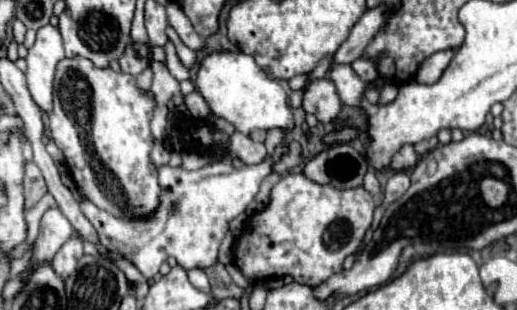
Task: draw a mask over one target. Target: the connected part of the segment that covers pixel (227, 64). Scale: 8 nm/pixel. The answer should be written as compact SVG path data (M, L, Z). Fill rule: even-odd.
M210 53L204 57L198 69L196 85L200 95L206 99L210 111L236 127L236 131L248 135L250 139L266 139L266 133L276 127L284 127L284 131L294 129L292 107L288 105L288 95L282 85L264 75L264 71L256 65L256 61L246 53Z

